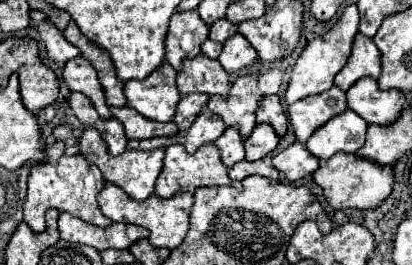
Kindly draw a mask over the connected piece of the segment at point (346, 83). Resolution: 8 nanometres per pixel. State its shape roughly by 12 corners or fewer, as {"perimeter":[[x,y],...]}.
{"perimeter":[[356,35],[352,55],[334,77],[348,91],[362,77],[380,77],[380,51]]}

